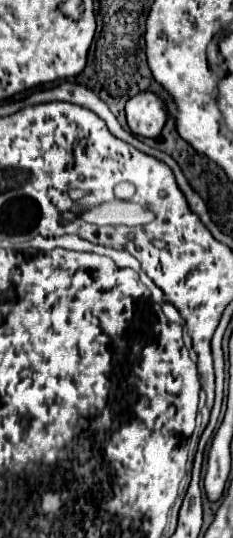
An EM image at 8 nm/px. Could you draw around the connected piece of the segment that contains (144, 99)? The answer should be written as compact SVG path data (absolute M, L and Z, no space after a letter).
M138 93L126 103L126 121L130 133L156 139L166 123L166 111L162 101L154 93Z

